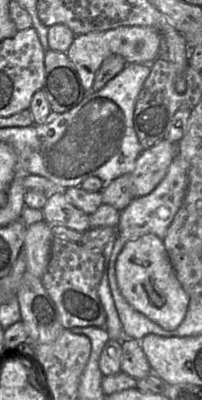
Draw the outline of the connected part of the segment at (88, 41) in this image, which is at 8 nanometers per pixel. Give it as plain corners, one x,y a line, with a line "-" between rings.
122,26
111,30
77,35
66,54
77,70
85,92
88,93
93,86
96,73
108,56
121,55
127,64
152,64
159,56
161,42
160,33
153,28

